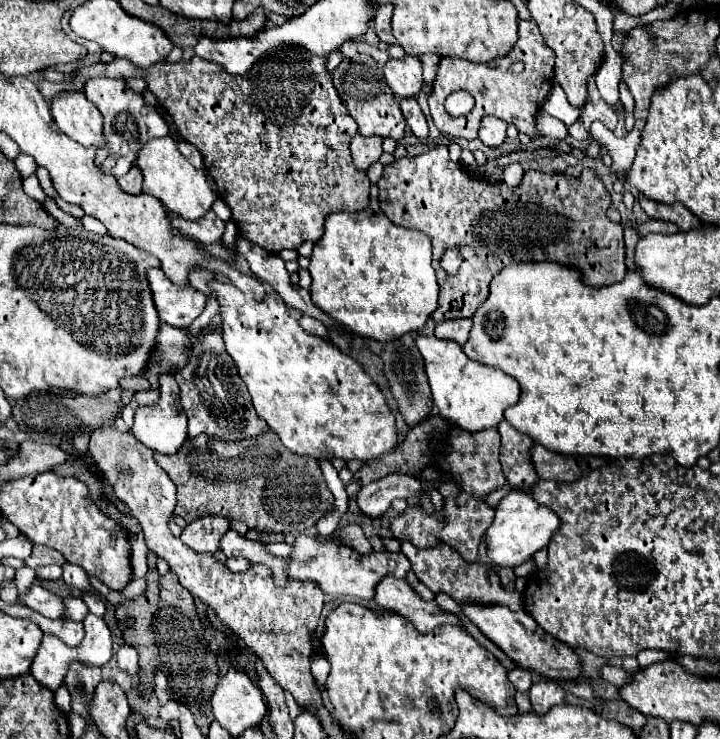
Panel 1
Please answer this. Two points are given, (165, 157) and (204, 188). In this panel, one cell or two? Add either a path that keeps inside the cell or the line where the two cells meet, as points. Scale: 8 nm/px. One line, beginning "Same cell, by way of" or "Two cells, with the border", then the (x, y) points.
Same cell, by way of (197, 188)

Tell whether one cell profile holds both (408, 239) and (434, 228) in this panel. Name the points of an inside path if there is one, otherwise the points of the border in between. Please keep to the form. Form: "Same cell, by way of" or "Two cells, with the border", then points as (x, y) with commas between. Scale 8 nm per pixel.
Two cells, with the border (381, 210), (391, 222), (424, 232), (430, 238), (430, 243), (432, 244), (432, 265), (435, 269), (439, 285), (438, 306), (430, 316)

